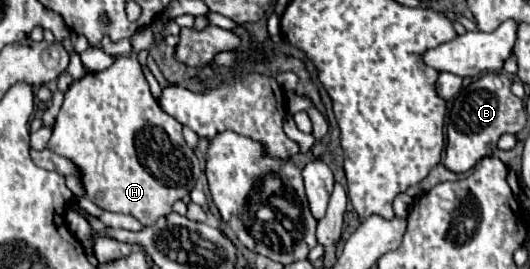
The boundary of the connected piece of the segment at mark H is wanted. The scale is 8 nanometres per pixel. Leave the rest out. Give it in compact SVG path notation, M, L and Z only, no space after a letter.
M151 27L139 29L131 39L133 53L129 57L117 57L109 69L99 73L87 73L67 89L65 101L55 119L53 135L49 139L49 149L57 155L71 159L81 169L81 183L89 199L97 207L113 213L131 215L141 225L153 225L159 217L171 213L171 205L177 199L189 195L201 175L201 165L193 149L185 143L181 135L181 123L171 115L163 113L163 109L159 109L137 61L137 51L145 49L147 45L151 47L153 43Z

